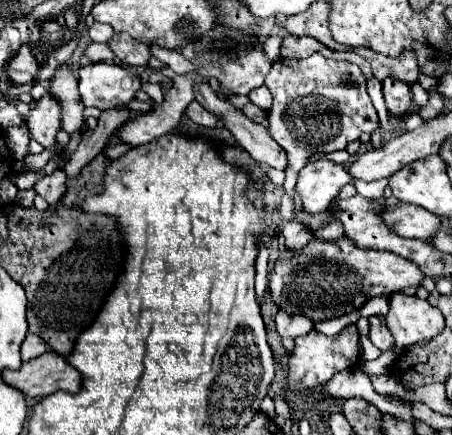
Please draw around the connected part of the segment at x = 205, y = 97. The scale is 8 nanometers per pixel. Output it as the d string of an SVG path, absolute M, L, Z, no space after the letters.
M208 81L194 83L194 101L198 101L204 109L208 109L210 113L214 113L214 115L222 121L222 125L232 133L232 137L234 137L234 141L238 143L238 147L240 147L240 149L246 149L248 155L250 155L256 163L268 165L268 167L274 167L274 169L280 169L280 171L286 169L286 165L288 165L288 163L286 163L286 153L284 153L284 149L270 137L266 125L260 125L260 123L250 121L250 119L248 119L240 109L236 109L232 103L220 99L220 97L216 95L216 91L208 85Z

